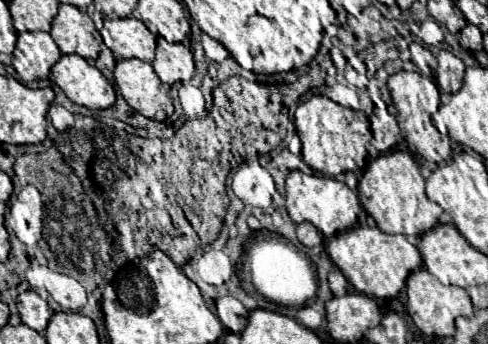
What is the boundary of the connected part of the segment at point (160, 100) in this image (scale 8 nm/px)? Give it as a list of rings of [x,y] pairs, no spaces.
[[[138,58],[120,60],[114,68],[114,82],[124,100],[150,120],[166,120],[172,116],[170,86],[162,84],[148,62]]]

